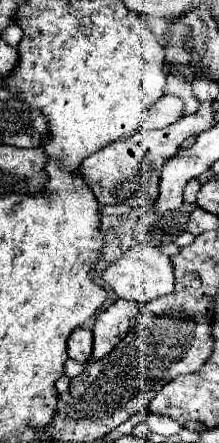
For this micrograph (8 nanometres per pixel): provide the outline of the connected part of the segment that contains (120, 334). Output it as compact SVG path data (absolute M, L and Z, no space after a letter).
M116 300L112 306L108 306L94 324L94 352L92 358L106 356L120 340L126 338L126 332L132 328L134 318L138 316L140 306L136 302Z

